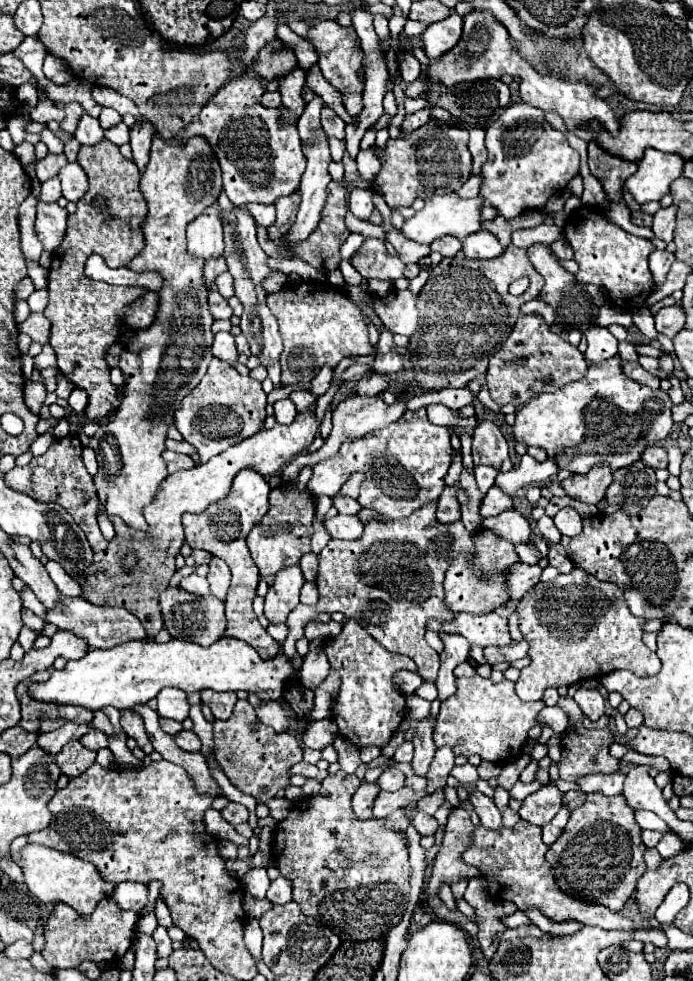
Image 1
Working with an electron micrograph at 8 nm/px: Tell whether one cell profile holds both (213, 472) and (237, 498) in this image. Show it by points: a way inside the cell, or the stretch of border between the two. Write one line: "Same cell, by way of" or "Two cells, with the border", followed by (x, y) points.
Two cells, with the border (182, 519), (186, 513), (201, 514), (211, 504), (226, 498), (226, 495), (231, 491), (235, 476), (241, 470), (254, 470), (256, 473), (267, 478)

